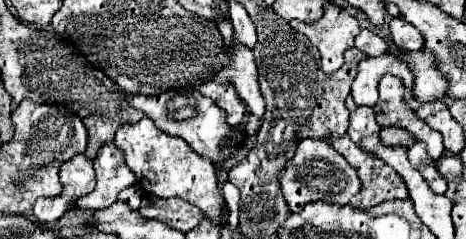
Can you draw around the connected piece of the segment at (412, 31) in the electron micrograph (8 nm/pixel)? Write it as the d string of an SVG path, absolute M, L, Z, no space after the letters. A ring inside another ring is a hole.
M395 17L389 25L391 29L391 39L397 47L423 47L423 35L405 19Z

